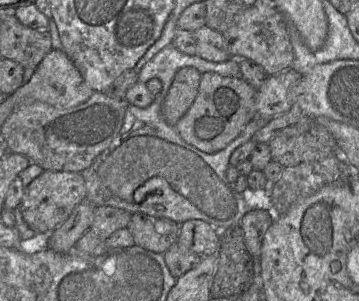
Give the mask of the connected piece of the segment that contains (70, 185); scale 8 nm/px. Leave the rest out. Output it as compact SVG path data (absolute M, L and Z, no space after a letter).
M43 171L24 187L20 209L25 222L31 229L36 233L49 234L84 200L86 200L86 184L80 172Z

